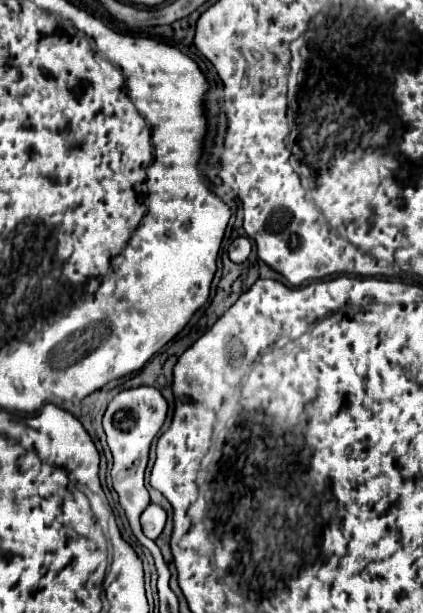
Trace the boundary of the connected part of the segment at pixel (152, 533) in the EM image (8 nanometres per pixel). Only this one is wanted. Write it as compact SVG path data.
M148 505L148 509L142 513L140 517L142 521L142 531L148 539L158 539L158 535L162 533L164 525L166 525L166 511L160 505Z

